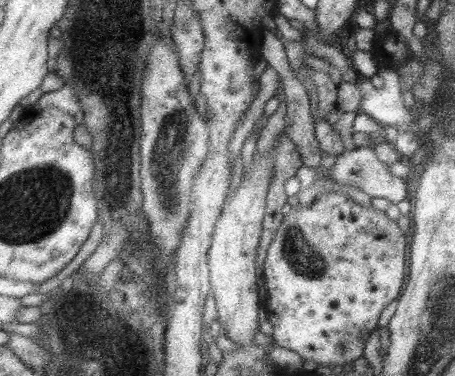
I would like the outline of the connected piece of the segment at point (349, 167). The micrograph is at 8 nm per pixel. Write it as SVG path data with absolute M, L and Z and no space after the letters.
M358 146L354 150L345 150L342 155L336 156L336 161L330 169L330 178L340 185L354 185L370 197L388 199L391 203L400 203L411 195L412 181L392 174L388 164L378 159L374 147Z

